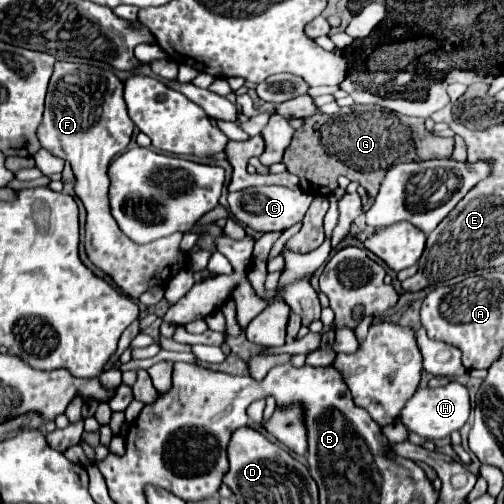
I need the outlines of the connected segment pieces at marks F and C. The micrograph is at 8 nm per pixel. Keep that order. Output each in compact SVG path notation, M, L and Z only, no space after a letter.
M56 62L44 118L36 134L42 148L58 154L72 166L76 178L74 194L86 208L86 234L90 236L90 248L86 248L86 252L90 262L108 274L126 296L138 300L152 284L164 284L170 276L188 268L188 254L180 250L182 232L140 246L118 228L110 214L108 166L110 160L128 146L134 130L122 96L124 88L114 88L114 72L90 72L90 64Z
M256 186L256 188L246 188L240 192L230 192L228 194L228 204L230 204L230 212L236 218L238 224L242 224L244 228L250 228L254 232L266 232L266 230L276 230L276 232L284 232L288 228L292 228L294 224L300 224L306 208L310 206L314 196L306 194L304 190L296 188L284 188L284 186Z

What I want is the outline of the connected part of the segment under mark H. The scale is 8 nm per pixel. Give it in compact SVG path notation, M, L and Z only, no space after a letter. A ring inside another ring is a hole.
M450 382L442 388L418 388L410 400L406 400L402 412L400 412L400 422L410 430L416 432L422 438L432 438L440 440L450 436L454 430L460 430L464 422L468 420L470 414L470 400L468 400L468 390L458 384Z

